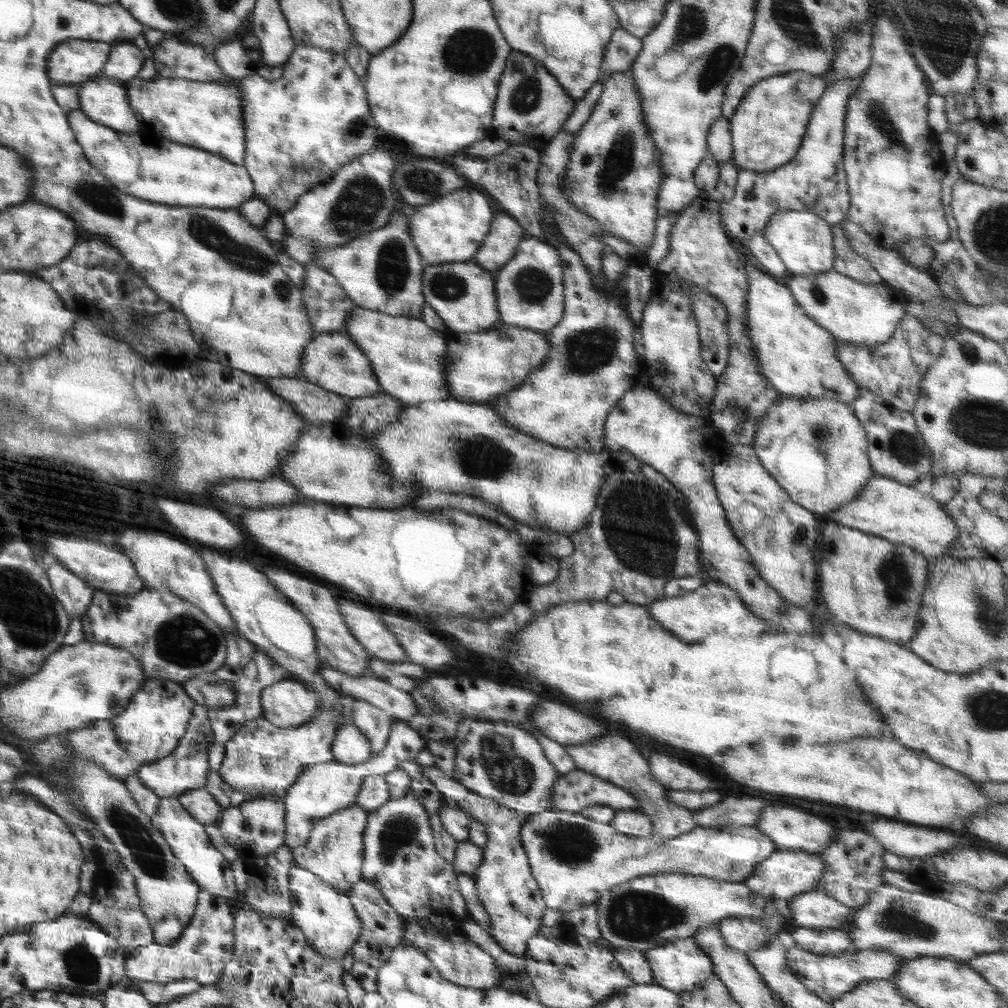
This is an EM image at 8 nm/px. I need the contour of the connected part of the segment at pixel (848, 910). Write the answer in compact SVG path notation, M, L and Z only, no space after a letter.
M812 890L788 899L793 926L810 929L843 929L855 908L842 904L822 890Z

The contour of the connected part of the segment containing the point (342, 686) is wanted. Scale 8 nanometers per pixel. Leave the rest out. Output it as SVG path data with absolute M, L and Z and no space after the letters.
M323 666L316 671L326 679L330 687L365 700L398 720L416 716L420 712L414 697L407 691L395 688L387 679L368 673L365 676L355 677Z

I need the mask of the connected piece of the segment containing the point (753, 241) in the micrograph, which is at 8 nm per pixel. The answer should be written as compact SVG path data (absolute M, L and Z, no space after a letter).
M763 233L754 235L744 244L745 248L750 249L751 256L754 256L760 267L768 275L776 276L780 282L788 282L788 270L783 260L778 256L774 247L764 238Z

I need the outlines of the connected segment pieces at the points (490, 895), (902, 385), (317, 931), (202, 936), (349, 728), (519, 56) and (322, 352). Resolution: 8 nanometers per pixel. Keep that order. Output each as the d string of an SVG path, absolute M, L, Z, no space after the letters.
M418 764L421 772L434 782L436 789L443 794L447 806L466 812L470 817L486 827L489 844L483 849L484 858L474 872L476 897L480 899L490 918L490 936L506 952L523 955L529 938L539 933L542 917L547 910L536 879L532 876L526 850L522 845L520 828L524 822L522 814L510 811L505 805L477 796L455 779L443 774L436 766L425 767Z
M906 315L894 329L894 334L884 343L877 345L852 345L841 341L837 356L860 386L878 394L894 409L913 412L920 394L920 382L931 364L934 364L944 348L944 336L928 331L920 321Z
M294 864L290 869L289 888L291 920L302 930L302 934L318 954L341 963L350 946L356 944L360 934L360 920L350 897L298 864Z
M201 890L194 915L176 941L167 946L154 942L127 952L125 979L157 983L190 979L201 985L218 983L224 964L230 962L235 953L234 924L235 915L232 914L228 898Z
M352 722L339 727L332 742L332 758L345 763L361 763L370 758L370 741Z
M512 49L494 102L491 134L510 144L530 146L541 152L559 133L558 130L570 118L574 108L576 100L565 92L558 79L554 78L540 61L536 61L529 54Z
M346 332L316 334L304 351L301 376L312 384L338 393L347 399L366 398L381 392L372 365Z

